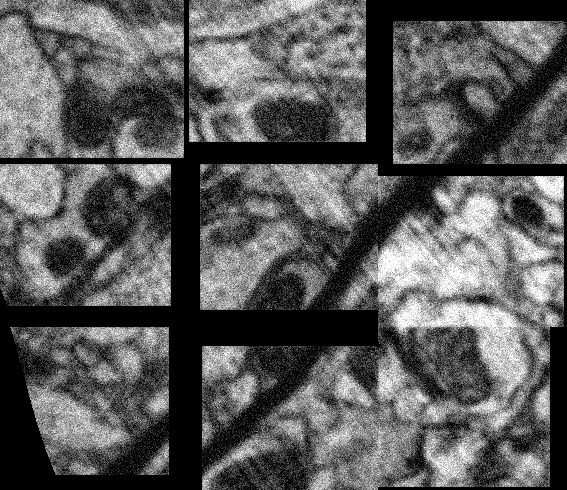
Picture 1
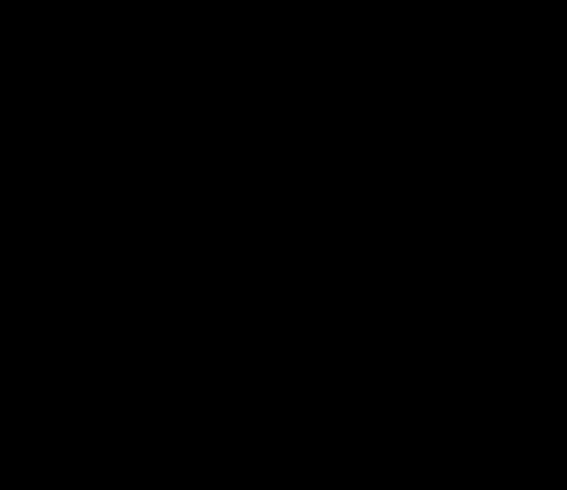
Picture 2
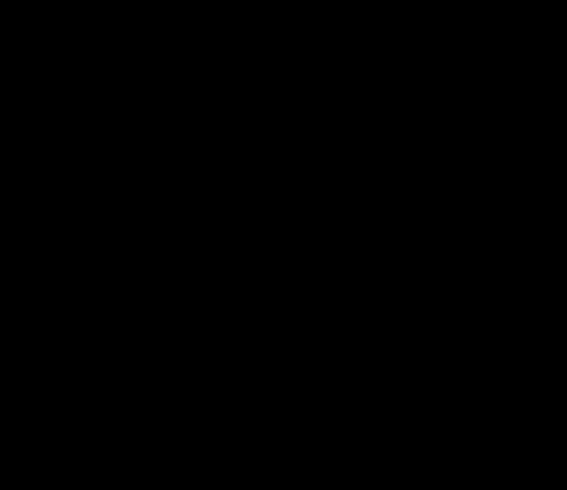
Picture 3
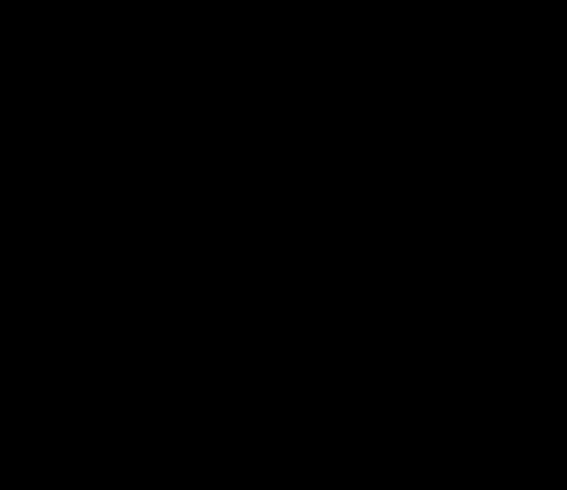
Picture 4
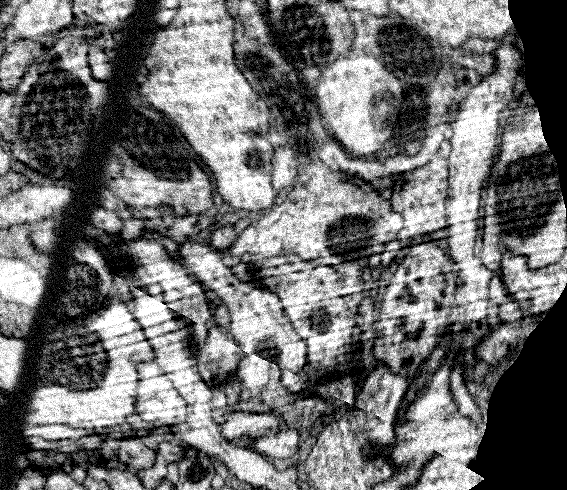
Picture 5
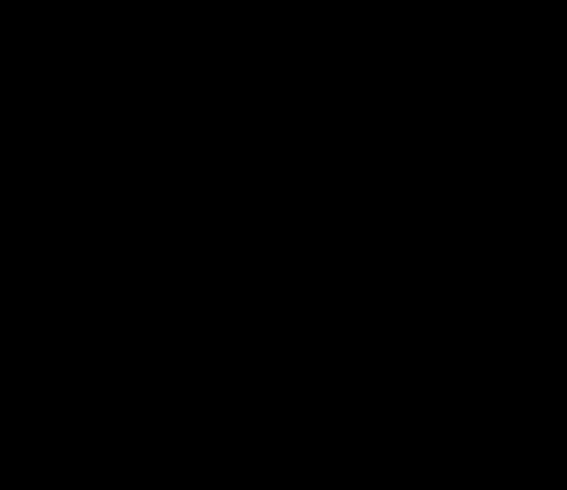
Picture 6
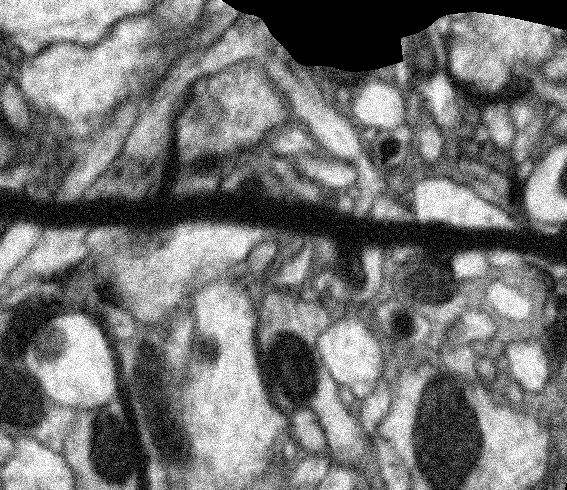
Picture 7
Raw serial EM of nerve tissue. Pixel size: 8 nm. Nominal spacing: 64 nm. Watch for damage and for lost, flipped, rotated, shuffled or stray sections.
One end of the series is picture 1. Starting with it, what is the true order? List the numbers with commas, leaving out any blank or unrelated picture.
1, 5, 7

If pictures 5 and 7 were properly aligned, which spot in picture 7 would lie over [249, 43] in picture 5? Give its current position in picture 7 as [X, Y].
[166, 466]

